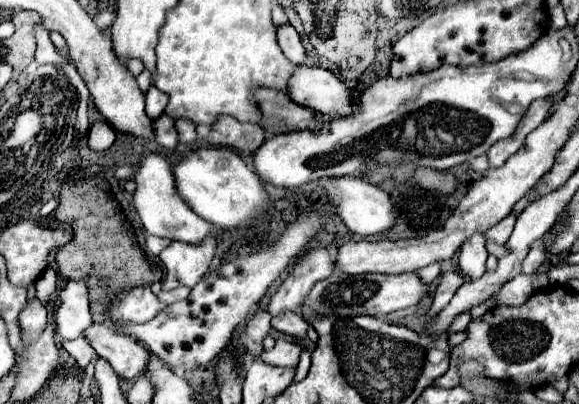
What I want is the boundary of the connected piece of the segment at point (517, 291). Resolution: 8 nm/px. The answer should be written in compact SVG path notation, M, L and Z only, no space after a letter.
M512 279L504 283L504 287L498 295L494 295L494 299L500 305L522 305L532 295L532 291L532 279Z

